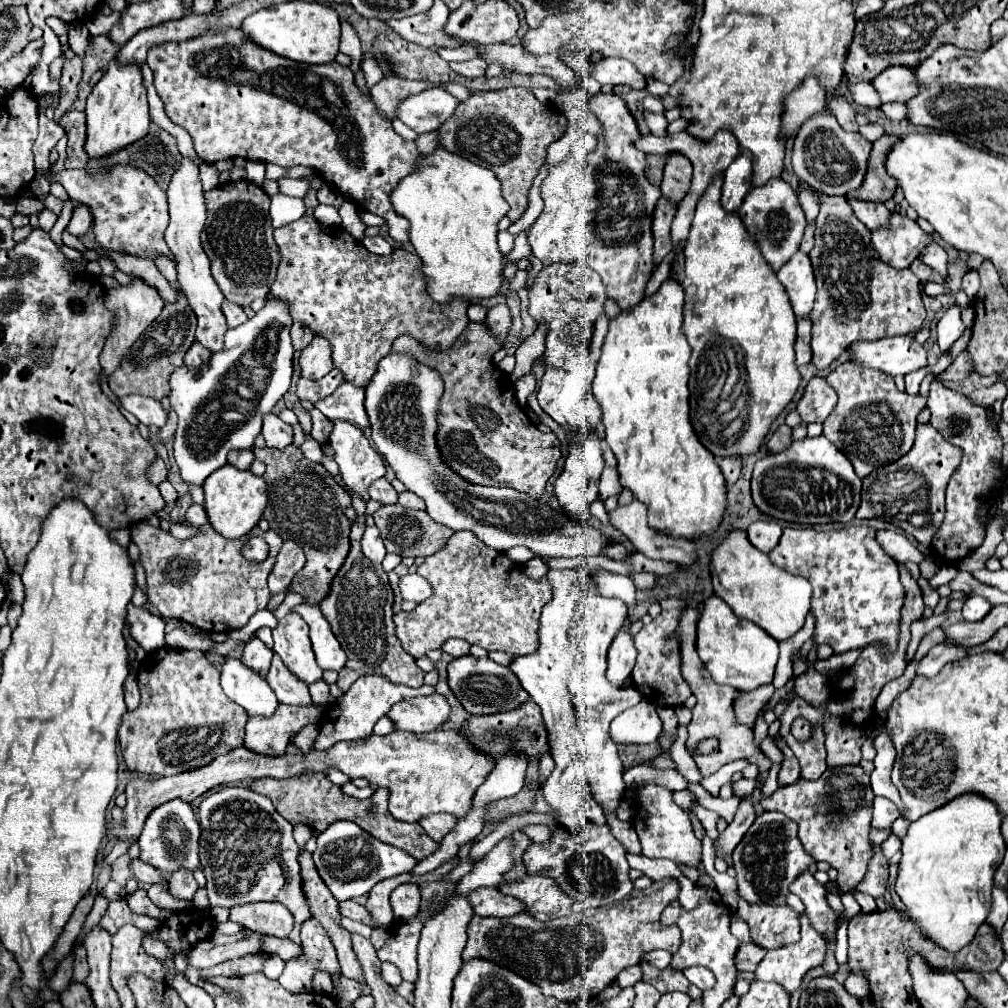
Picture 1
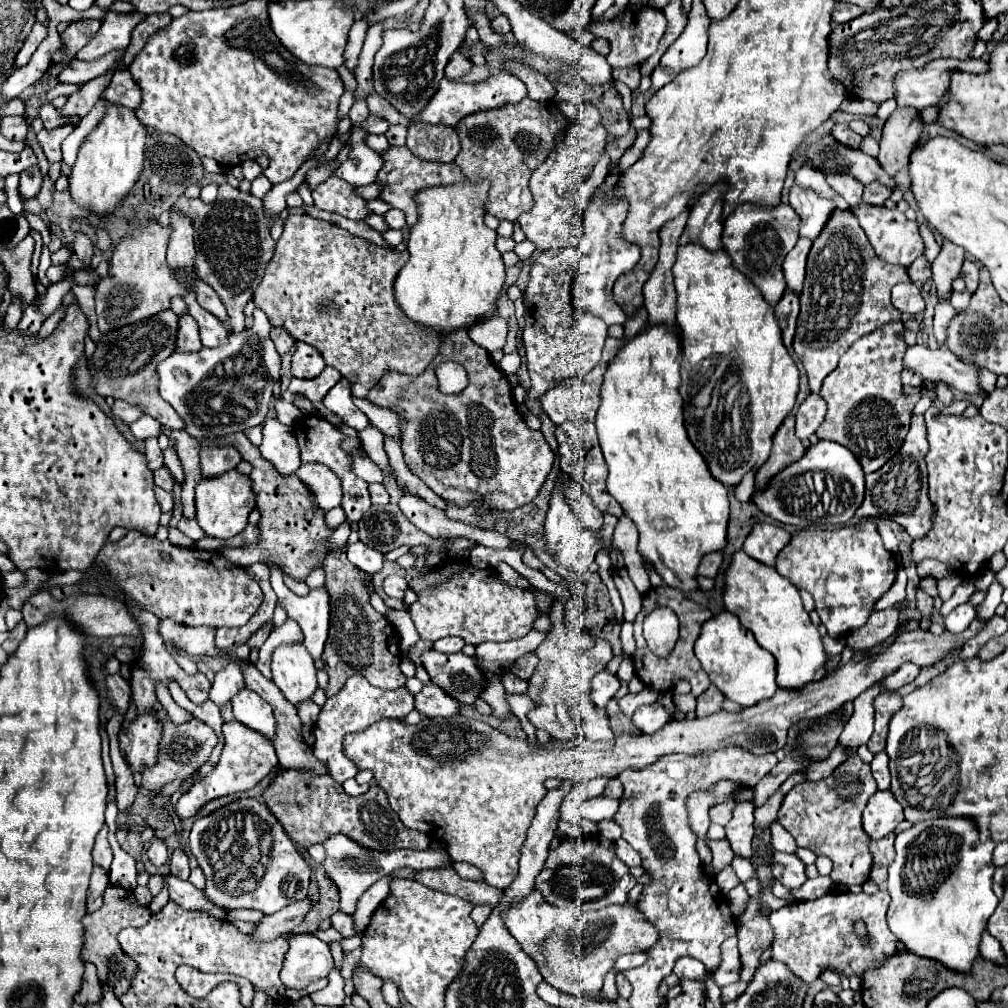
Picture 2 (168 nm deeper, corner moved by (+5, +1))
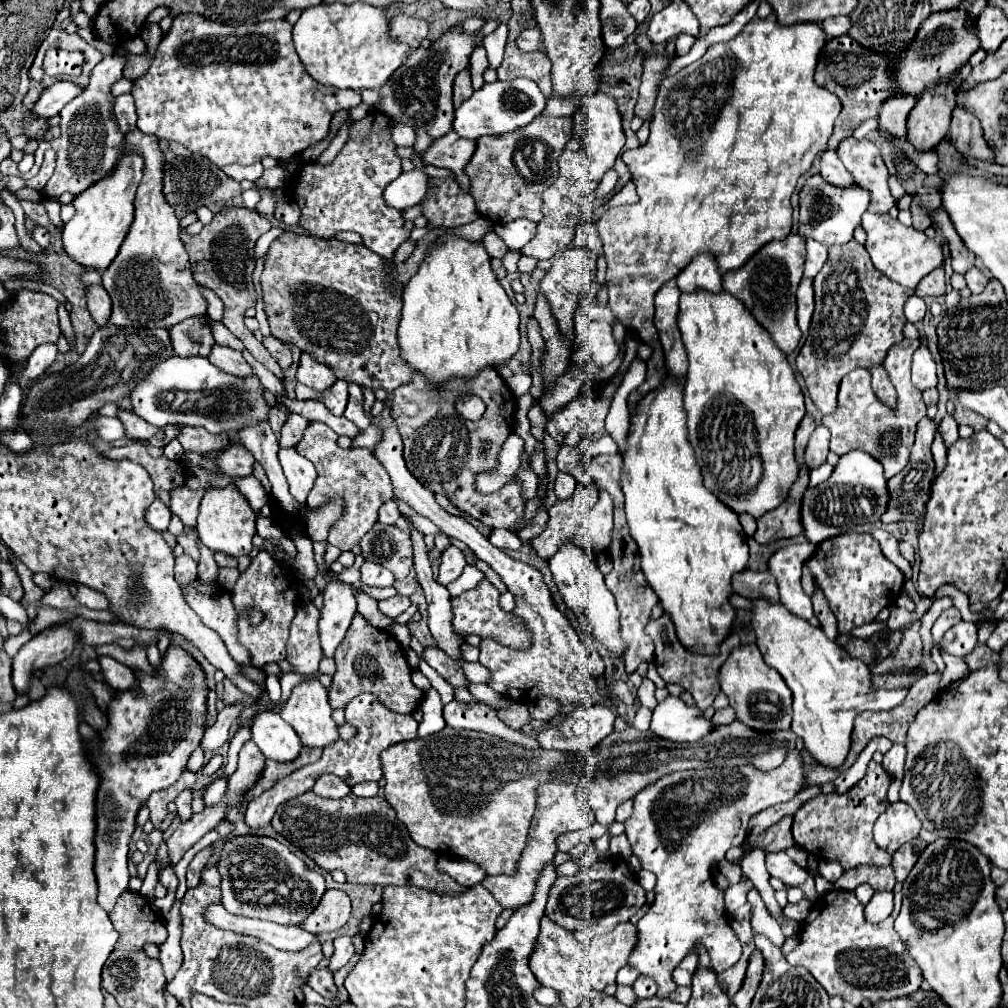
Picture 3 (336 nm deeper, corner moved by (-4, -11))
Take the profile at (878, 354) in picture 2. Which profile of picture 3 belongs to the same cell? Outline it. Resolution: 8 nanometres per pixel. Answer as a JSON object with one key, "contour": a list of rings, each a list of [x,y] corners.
{"contour":[[[900,341],[892,345],[886,353],[884,359],[884,369],[896,389],[896,407],[890,409],[881,403],[872,391],[872,375],[868,369],[858,367],[852,373],[848,373],[842,383],[840,383],[840,393],[838,393],[838,405],[832,415],[824,415],[822,423],[830,429],[832,441],[830,441],[830,451],[836,455],[844,455],[846,451],[860,449],[874,459],[878,459],[884,467],[884,477],[890,479],[896,473],[900,473],[908,459],[910,459],[910,449],[914,445],[914,433],[916,425],[922,417],[926,417],[926,403],[923,401],[922,393],[912,387],[910,383],[910,361],[912,353],[920,347],[920,341]]]}

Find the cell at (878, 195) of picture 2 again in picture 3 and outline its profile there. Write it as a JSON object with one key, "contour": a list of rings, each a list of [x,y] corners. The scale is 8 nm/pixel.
{"contour":[[[854,137],[844,139],[838,145],[838,157],[844,163],[844,167],[852,173],[852,177],[870,191],[870,205],[868,211],[872,213],[888,213],[890,207],[896,205],[896,199],[892,197],[888,189],[888,169],[884,165],[880,149],[864,139],[856,141]]]}

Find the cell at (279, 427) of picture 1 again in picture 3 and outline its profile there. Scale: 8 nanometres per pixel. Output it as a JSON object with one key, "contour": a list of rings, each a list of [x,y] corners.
{"contour":[[[280,447],[278,459],[284,469],[284,477],[290,485],[290,495],[296,501],[306,503],[306,497],[308,497],[308,493],[314,485],[314,479],[316,479],[314,465],[306,457],[302,457],[296,451],[296,447]]]}

